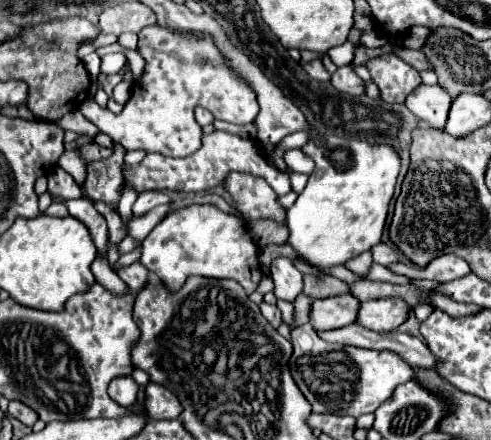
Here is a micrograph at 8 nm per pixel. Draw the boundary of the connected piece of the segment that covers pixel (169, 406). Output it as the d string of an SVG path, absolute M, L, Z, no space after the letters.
M148 383L146 411L152 419L176 419L182 413L182 405L168 387L158 383Z

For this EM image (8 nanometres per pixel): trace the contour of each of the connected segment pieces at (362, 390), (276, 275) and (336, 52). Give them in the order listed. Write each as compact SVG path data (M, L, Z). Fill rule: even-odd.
M302 325L292 331L294 353L290 357L290 373L298 389L304 393L306 401L312 405L312 413L334 413L360 417L364 413L374 413L392 391L414 377L414 369L404 363L404 359L392 351L344 347L322 341L310 325ZM300 337L312 339L310 349L302 349Z
M276 259L272 263L272 279L274 279L274 295L278 299L294 303L294 299L302 293L302 273L292 265L290 259Z
M347 41L342 45L332 47L330 51L327 51L327 54L337 67L342 67L352 63L354 57L354 44Z

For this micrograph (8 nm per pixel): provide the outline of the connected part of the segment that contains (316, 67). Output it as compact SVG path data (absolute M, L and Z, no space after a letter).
M320 59L302 63L302 69L304 69L312 79L316 79L316 81L330 81L330 73L324 69L324 65L322 65Z

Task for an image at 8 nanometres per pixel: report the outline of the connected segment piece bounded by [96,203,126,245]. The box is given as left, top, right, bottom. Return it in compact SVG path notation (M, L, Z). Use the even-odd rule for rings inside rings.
M98 203L96 209L106 217L106 223L108 223L108 245L118 245L126 237L126 229L124 229L124 223L122 223L122 217L118 213L114 213L112 209L108 209L106 205L102 205L102 203Z

